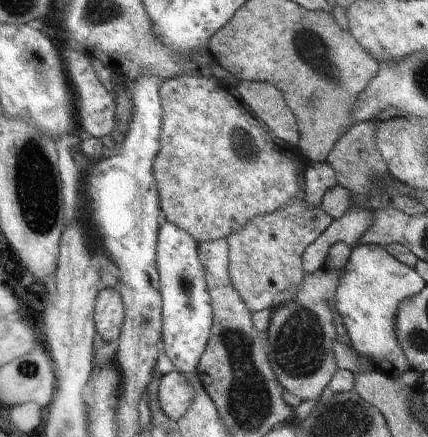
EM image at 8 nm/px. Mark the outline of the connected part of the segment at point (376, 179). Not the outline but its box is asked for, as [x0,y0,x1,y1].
[327,119,387,198]

